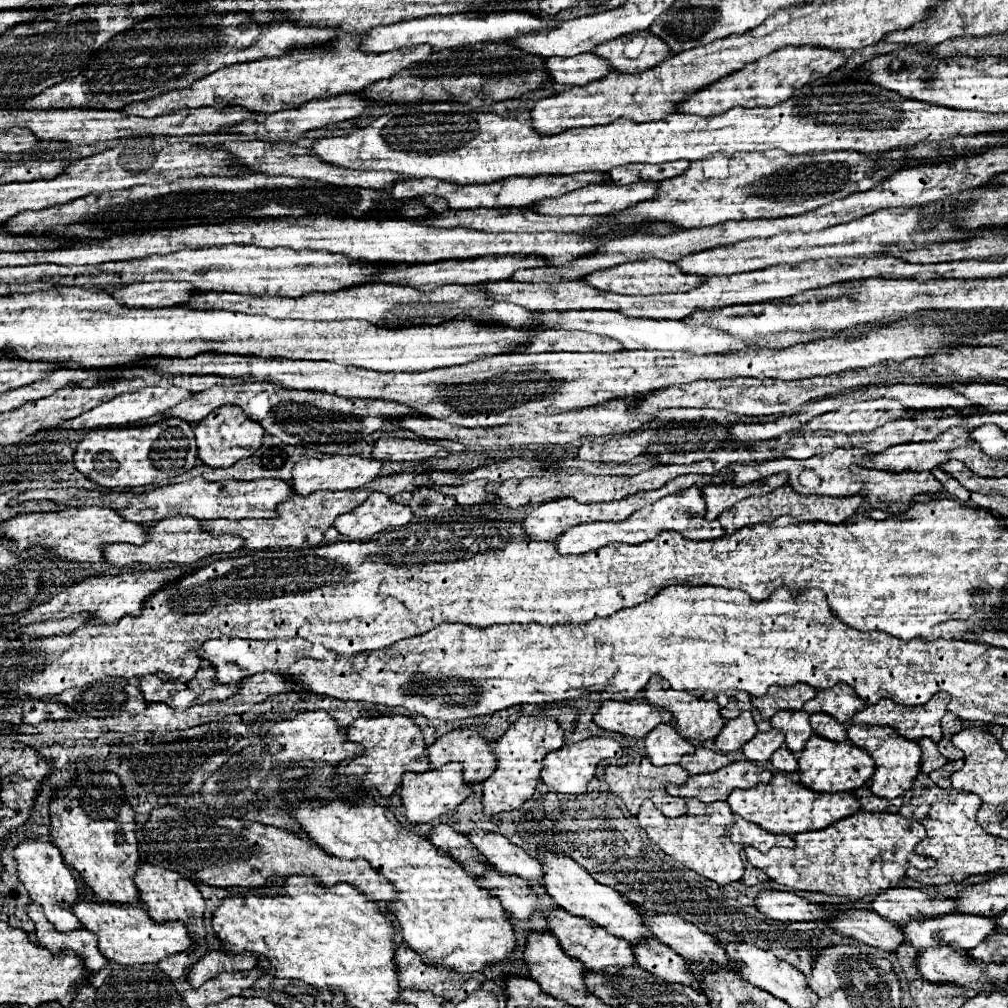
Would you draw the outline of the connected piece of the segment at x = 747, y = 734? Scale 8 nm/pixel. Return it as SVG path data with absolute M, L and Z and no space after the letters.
M743 711L739 717L729 719L721 733L715 739L715 745L719 751L735 751L741 749L749 739L753 739L757 733L757 725L753 721L753 715L749 711Z

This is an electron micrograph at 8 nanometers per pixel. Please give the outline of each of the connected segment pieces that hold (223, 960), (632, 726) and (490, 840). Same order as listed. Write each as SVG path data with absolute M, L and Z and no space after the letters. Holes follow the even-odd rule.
M209 951L189 969L187 981L191 987L201 987L205 981L217 977L223 971L245 971L245 969L253 969L255 963L257 957L253 953L231 955L223 951Z
M603 701L593 721L607 731L617 731L627 737L645 737L661 723L671 723L669 711L647 701Z
M473 831L467 837L497 871L507 875L517 875L533 883L543 879L541 863L535 857L527 855L521 847L509 843L507 837L499 833L487 833L487 831ZM529 863L533 865L529 867Z

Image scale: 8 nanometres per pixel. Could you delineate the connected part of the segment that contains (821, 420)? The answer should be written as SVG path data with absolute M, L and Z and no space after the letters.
M875 399L875 401L861 401L853 409L843 411L831 411L813 417L809 423L801 427L801 431L843 431L843 433L855 433L855 431L873 431L885 421L893 417L901 417L905 413L905 405L901 405L895 399Z

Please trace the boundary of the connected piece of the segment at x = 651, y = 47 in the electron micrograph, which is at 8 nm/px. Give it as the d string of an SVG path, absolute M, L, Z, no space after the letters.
M651 31L631 33L625 37L617 37L613 41L601 43L595 53L605 57L613 69L621 73L641 73L649 67L659 65L667 57L673 55L669 45L655 37Z

